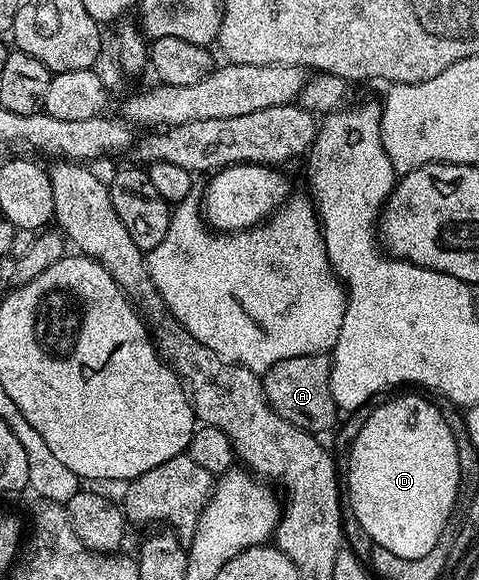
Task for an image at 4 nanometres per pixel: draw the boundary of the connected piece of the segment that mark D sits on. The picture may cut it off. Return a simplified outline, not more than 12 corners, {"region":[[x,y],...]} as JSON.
{"region":[[400,395],[348,451],[364,535],[438,545],[462,484],[435,402]]}

